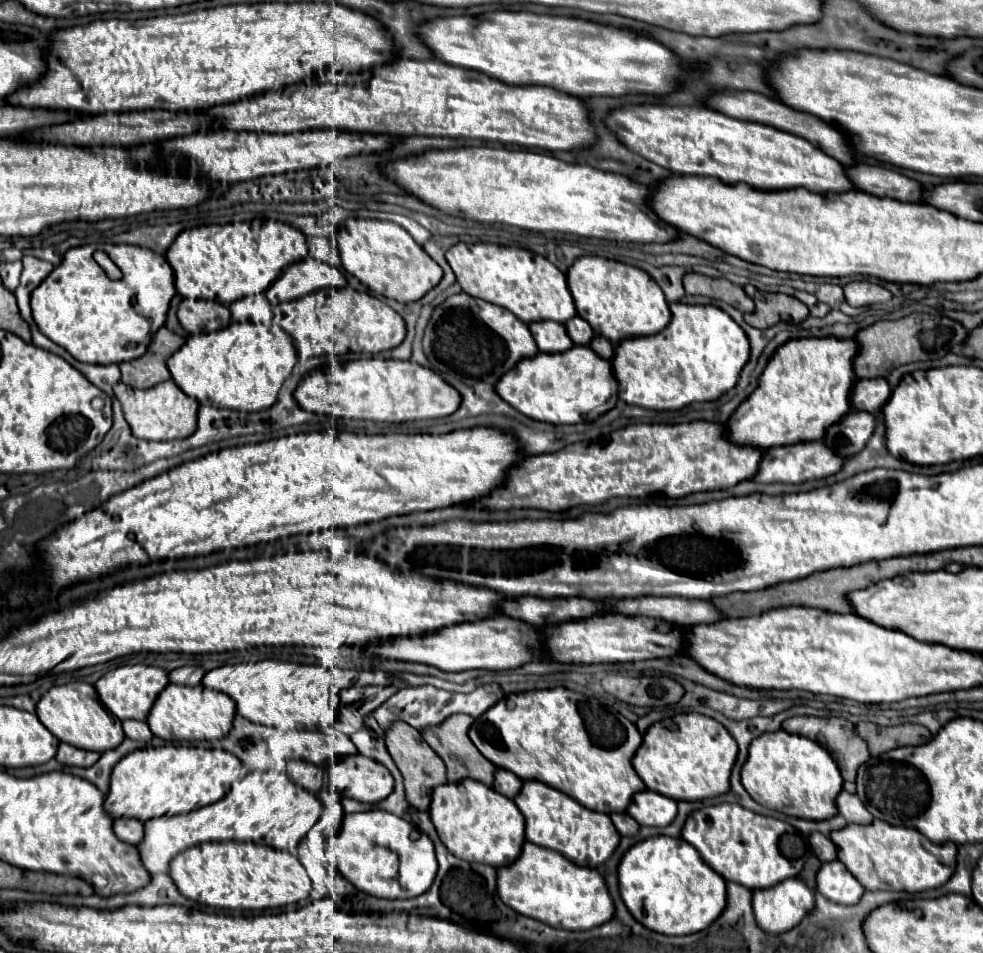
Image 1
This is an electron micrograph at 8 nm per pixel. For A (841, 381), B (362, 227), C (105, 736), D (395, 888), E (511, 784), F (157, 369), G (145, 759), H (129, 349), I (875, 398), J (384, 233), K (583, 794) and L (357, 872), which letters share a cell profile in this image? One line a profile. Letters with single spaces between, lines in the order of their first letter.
A
B J
C
D L
E
F
G
H
I
K

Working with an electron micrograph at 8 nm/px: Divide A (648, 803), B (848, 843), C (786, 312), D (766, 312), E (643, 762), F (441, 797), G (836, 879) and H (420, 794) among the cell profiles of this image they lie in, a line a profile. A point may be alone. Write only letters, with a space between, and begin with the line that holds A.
A
B
C D
E
F
G
H

